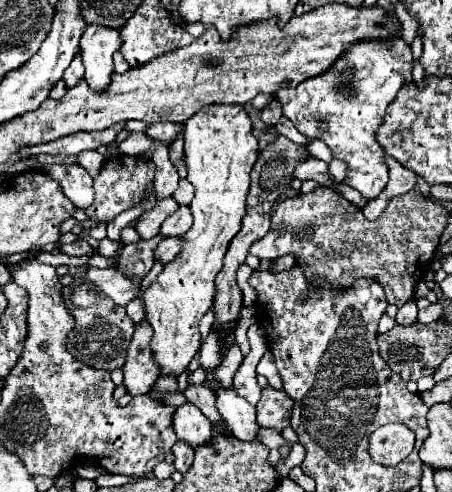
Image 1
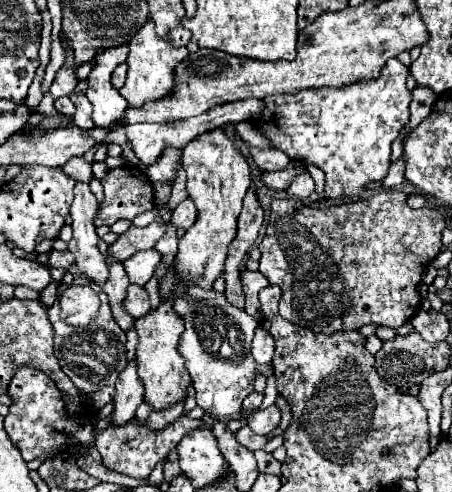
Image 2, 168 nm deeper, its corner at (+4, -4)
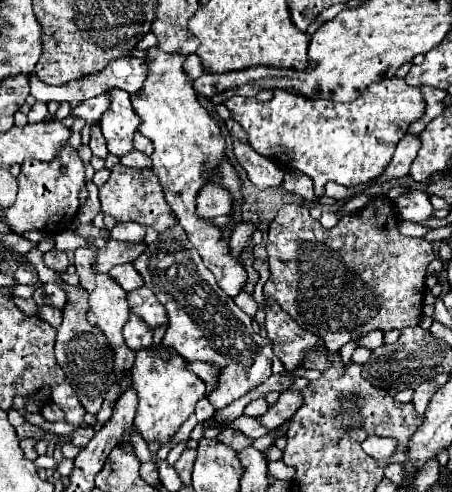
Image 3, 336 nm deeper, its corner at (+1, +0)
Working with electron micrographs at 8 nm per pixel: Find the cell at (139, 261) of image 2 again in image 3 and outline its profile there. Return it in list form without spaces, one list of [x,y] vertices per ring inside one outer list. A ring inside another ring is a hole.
[[[128,262],[128,264],[120,264],[120,266],[116,266],[116,268],[112,268],[108,274],[112,274],[112,278],[126,290],[126,292],[130,292],[130,290],[136,290],[136,288],[140,288],[140,286],[144,286],[144,280],[142,280],[142,276],[134,270],[134,266]]]

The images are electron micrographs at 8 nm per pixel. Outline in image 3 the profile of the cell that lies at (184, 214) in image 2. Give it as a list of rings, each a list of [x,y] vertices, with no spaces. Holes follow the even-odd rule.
[[[206,184],[202,188],[202,192],[198,194],[196,210],[204,218],[216,218],[222,214],[230,214],[232,204],[234,204],[234,200],[228,190],[220,188],[220,184]]]

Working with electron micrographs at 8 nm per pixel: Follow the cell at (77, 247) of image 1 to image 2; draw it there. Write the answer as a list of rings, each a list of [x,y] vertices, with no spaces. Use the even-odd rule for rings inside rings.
[[[51,250],[49,252],[49,266],[51,268],[69,268],[73,266],[73,254],[69,250]]]

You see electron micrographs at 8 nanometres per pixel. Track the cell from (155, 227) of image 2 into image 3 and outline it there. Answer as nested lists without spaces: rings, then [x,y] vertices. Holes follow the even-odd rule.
[[[108,240],[104,248],[96,252],[96,262],[94,270],[96,272],[108,272],[110,268],[126,262],[134,262],[142,252],[146,250],[144,242],[128,246],[128,242],[118,242],[118,240]]]

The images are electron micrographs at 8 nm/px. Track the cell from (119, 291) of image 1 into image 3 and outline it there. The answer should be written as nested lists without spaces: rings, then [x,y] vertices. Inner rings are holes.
[[[146,286],[128,292],[128,304],[132,314],[140,316],[140,320],[144,320],[152,330],[158,326],[168,324],[168,312],[166,308],[156,300],[154,292],[148,290]]]

